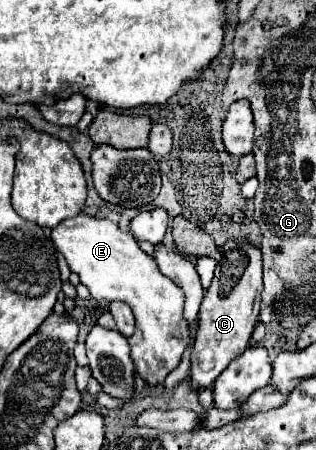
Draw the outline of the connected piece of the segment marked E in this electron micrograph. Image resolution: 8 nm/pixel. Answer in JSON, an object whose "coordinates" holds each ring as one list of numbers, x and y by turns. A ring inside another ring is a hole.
{"coordinates":[[79,213,71,219,61,221,53,229,51,239,53,239,57,251,65,255,69,269,79,275,81,283,91,291,91,295,95,299,99,299,99,301,125,301,133,309,137,323,135,323,133,337,129,337,129,345,131,345,131,357,133,357,135,369,147,385,151,385,151,387,163,385,165,377,181,363,183,351,187,349,189,339,191,339,191,333,189,333,191,325,183,317,183,291,181,291,181,287,177,287,169,277,163,277,157,269,157,263,153,263,153,257,149,257,147,253,143,253,139,249,133,235,121,231,111,221,95,219,95,217,89,217,85,213]]}

